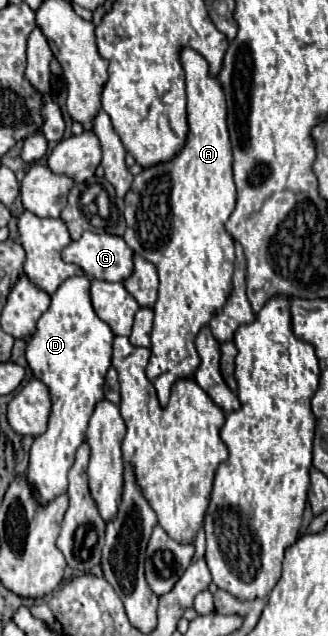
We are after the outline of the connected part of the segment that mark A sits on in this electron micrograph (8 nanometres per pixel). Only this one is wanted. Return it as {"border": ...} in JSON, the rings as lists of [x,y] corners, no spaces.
{"border":[[[181,48],[179,60],[187,80],[187,140],[183,148],[175,154],[175,158],[143,168],[143,172],[133,178],[133,184],[125,196],[127,230],[123,238],[135,254],[155,264],[159,272],[159,298],[153,306],[155,320],[151,332],[151,358],[147,366],[147,378],[155,386],[161,406],[169,402],[171,384],[179,378],[193,376],[195,368],[199,366],[195,336],[203,326],[209,324],[211,316],[223,308],[227,294],[231,292],[231,276],[235,262],[233,238],[225,230],[225,222],[237,202],[237,190],[233,186],[231,172],[233,152],[227,128],[225,90],[219,78],[209,74],[209,62],[205,62],[205,58],[193,48]]]}

